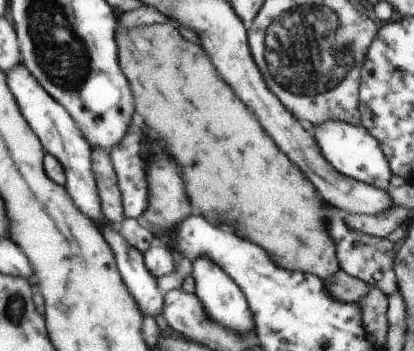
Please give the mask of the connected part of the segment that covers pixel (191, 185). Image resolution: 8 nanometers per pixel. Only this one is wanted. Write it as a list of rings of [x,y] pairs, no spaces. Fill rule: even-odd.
[[[167,22],[151,24],[151,26],[137,26],[137,28],[129,28],[129,30],[119,28],[119,66],[123,66],[123,70],[127,70],[127,78],[131,78],[131,90],[135,90],[135,112],[143,118],[143,122],[147,122],[147,126],[151,126],[151,132],[155,132],[157,140],[161,140],[165,144],[165,150],[171,154],[171,158],[177,162],[177,166],[181,166],[182,184],[185,187],[186,198],[190,200],[191,207],[195,209],[196,214],[219,228],[225,229],[227,226],[232,234],[237,234],[242,240],[249,240],[263,250],[267,248],[267,256],[277,266],[283,266],[283,270],[295,268],[295,270],[299,270],[299,273],[310,273],[321,280],[326,280],[338,273],[335,242],[328,235],[326,220],[321,216],[321,210],[326,204],[317,198],[313,186],[303,178],[303,174],[275,148],[271,138],[259,126],[257,118],[243,106],[243,102],[233,94],[233,90],[219,78],[213,64],[209,62],[209,58],[197,44],[185,42],[179,36],[179,32]]]

